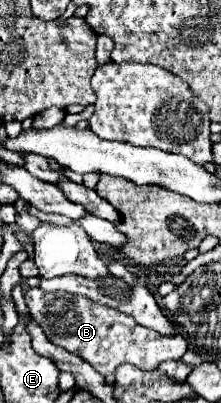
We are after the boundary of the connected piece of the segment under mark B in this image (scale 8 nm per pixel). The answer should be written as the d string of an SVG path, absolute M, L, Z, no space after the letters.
M32 287L26 291L26 305L30 315L42 327L44 335L54 343L64 347L66 351L82 357L90 363L98 373L108 375L114 373L118 365L130 363L144 371L156 369L162 361L182 359L188 349L188 343L182 335L162 337L160 333L138 325L130 315L124 315L116 309L110 309L102 303L90 301L72 293L46 293L40 287Z

